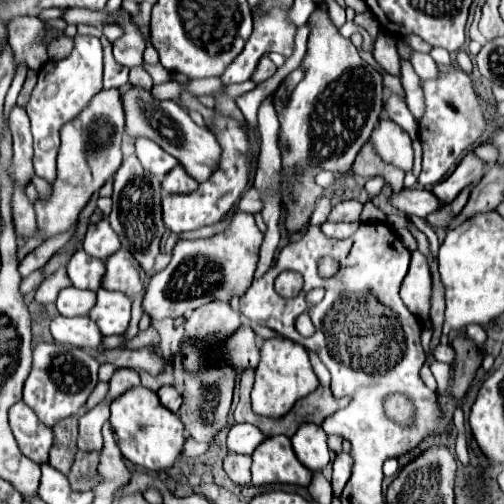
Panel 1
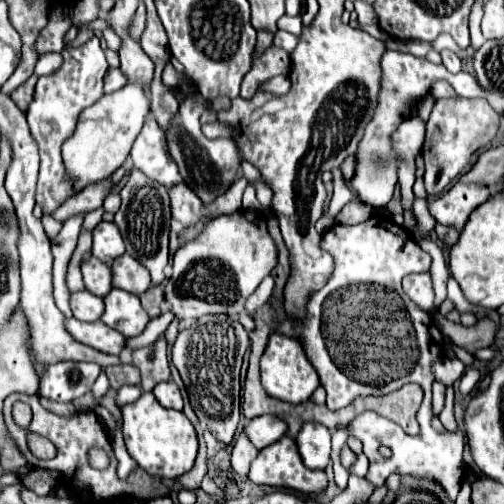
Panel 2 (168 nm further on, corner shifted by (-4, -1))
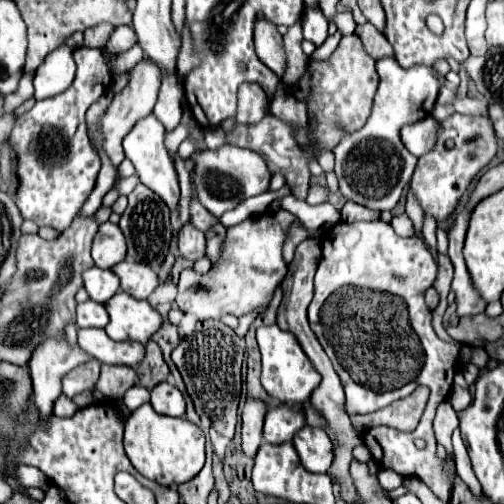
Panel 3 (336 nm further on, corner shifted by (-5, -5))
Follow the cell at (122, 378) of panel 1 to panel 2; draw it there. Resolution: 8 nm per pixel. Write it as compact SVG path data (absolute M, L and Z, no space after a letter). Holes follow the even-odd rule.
M118 364L118 366L108 366L104 368L104 372L110 378L110 386L114 390L118 390L120 386L132 384L132 386L140 386L140 374L134 366L126 366L126 364Z

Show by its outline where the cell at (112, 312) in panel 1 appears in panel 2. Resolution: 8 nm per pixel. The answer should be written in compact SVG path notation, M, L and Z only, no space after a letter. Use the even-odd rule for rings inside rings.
M114 288L108 292L108 296L104 296L104 304L106 310L100 320L110 328L118 330L120 334L124 334L126 338L138 336L150 320L140 306L140 298L130 292Z

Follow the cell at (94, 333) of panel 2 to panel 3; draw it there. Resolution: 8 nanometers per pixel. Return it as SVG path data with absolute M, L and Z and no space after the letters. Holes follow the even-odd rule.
M101 328L79 330L79 346L103 364L137 366L145 356L145 346L139 342L115 342Z

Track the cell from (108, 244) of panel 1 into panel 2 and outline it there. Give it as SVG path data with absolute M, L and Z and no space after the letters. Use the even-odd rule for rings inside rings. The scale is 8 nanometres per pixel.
M100 222L94 228L94 244L92 244L92 254L110 264L114 258L124 254L124 242L122 236L118 234L118 226L114 222Z

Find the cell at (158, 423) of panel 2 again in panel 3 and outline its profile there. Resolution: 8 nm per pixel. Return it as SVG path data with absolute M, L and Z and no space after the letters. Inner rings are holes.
M149 404L139 406L125 420L125 454L133 468L161 486L177 486L189 482L205 464L205 436L203 430L187 418L171 418L157 414Z

